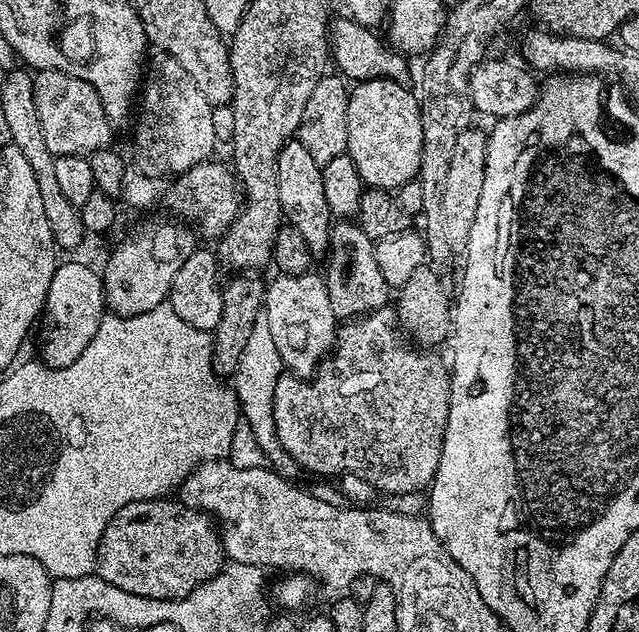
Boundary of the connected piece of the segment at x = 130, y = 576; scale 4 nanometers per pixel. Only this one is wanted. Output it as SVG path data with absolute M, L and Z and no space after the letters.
M170 499L137 500L116 510L98 543L94 566L101 580L149 600L183 600L222 571L222 538L215 521Z

